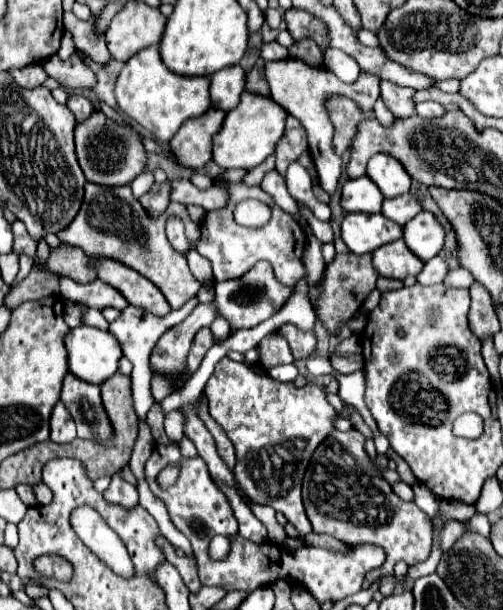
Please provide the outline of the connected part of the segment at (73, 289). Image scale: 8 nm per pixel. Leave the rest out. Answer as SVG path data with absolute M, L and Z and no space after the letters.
M62 277L60 279L60 295L64 299L84 303L86 307L94 307L94 309L114 307L114 309L122 311L124 307L128 307L128 301L124 299L124 295L120 291L116 291L112 285L104 283L102 279L96 279L88 285L80 285L68 277Z

